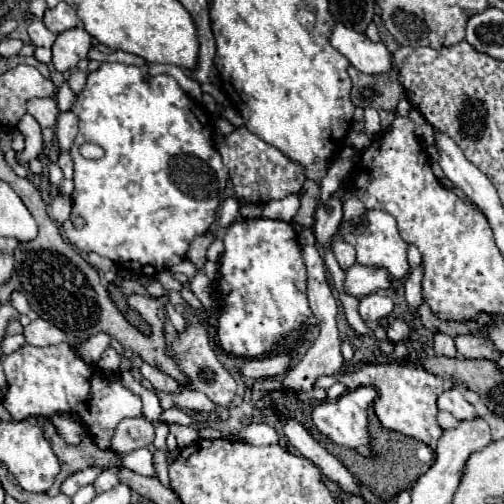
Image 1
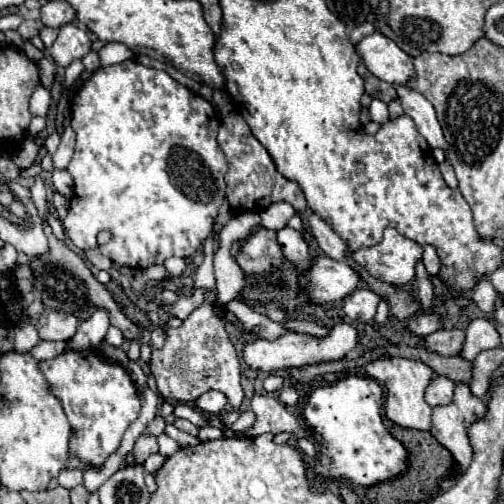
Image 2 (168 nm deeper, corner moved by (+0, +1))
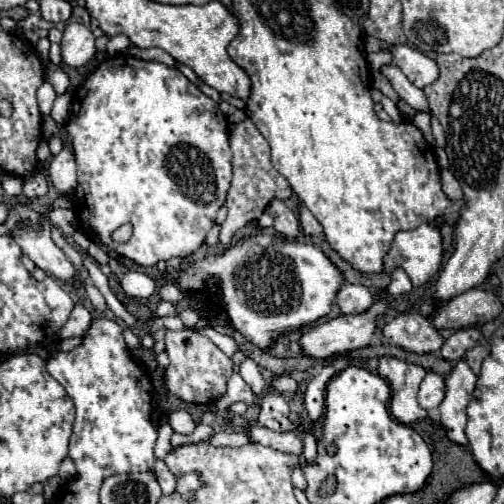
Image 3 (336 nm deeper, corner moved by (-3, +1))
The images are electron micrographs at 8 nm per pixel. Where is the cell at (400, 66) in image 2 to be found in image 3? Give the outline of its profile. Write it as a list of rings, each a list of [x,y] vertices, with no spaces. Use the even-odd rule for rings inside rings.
[[[393,45],[391,53],[393,53],[393,63],[407,75],[407,79],[415,87],[423,89],[437,81],[439,67],[431,57],[411,49],[409,45]]]

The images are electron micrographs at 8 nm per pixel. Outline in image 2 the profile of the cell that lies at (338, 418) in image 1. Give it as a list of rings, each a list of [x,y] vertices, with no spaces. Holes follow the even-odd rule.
[[[348,375],[338,383],[316,389],[310,395],[304,417],[306,423],[320,433],[326,447],[326,451],[318,457],[318,465],[314,469],[316,475],[332,479],[342,477],[352,485],[370,487],[406,471],[408,453],[404,445],[386,431],[380,417],[382,403],[382,387],[374,379],[358,375]]]

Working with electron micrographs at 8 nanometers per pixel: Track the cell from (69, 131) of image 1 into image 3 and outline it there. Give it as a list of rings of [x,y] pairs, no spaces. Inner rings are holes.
[[[63,147],[63,151],[53,157],[49,165],[49,177],[53,181],[53,187],[61,195],[71,195],[75,185],[77,185],[77,175],[75,175],[75,155],[71,149]]]

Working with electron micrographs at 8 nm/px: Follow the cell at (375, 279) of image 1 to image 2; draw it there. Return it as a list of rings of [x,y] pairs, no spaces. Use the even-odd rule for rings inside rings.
[[[326,255],[314,259],[312,267],[306,273],[306,293],[314,303],[330,303],[338,299],[346,299],[360,285],[360,275],[344,261],[334,261]]]

